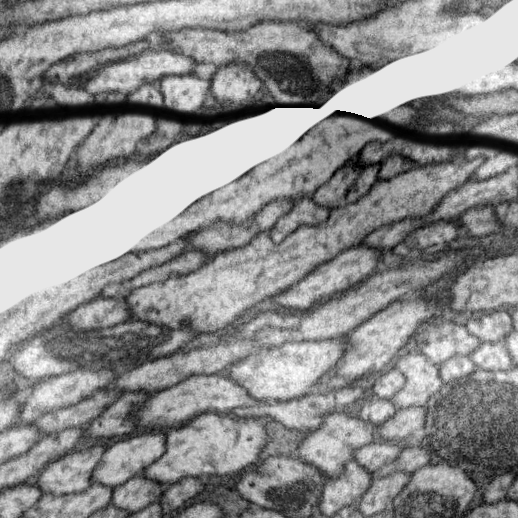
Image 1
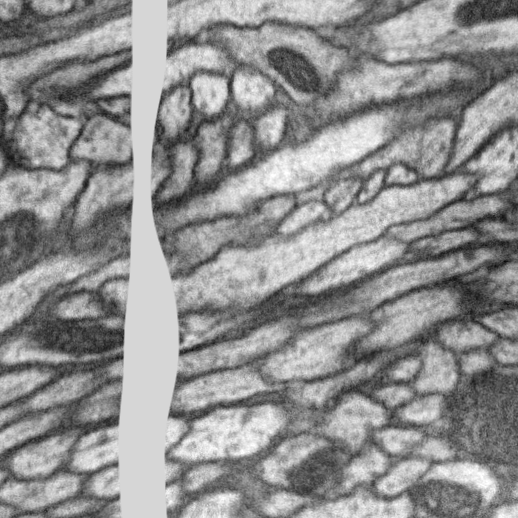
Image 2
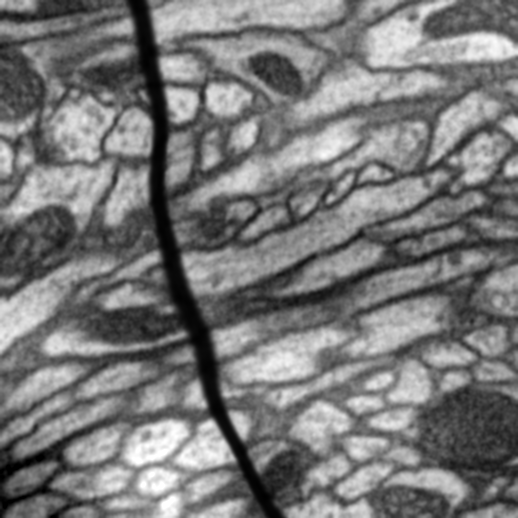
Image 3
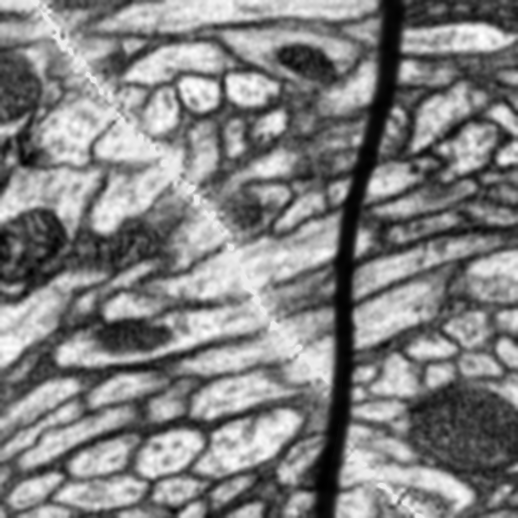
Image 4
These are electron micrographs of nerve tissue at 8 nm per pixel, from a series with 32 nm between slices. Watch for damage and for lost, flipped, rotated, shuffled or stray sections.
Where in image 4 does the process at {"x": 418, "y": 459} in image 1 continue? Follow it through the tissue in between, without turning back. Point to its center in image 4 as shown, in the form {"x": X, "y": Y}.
{"x": 402, "y": 451}

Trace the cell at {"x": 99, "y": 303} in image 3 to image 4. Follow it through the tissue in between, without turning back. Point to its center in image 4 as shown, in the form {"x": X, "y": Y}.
{"x": 127, "y": 306}

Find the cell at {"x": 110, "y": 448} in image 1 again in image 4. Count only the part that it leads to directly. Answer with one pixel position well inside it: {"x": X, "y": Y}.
{"x": 170, "y": 452}

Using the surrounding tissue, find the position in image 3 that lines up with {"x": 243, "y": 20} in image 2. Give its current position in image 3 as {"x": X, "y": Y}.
{"x": 218, "y": 29}

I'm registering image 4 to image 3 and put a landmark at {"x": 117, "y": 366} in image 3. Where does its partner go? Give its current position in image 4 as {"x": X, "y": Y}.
{"x": 119, "y": 378}

